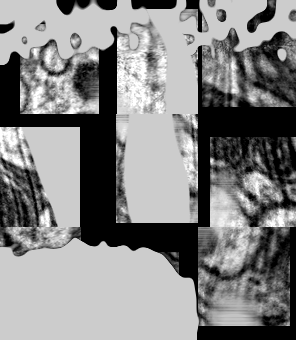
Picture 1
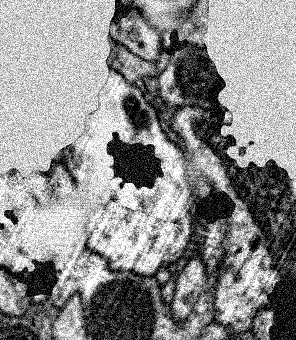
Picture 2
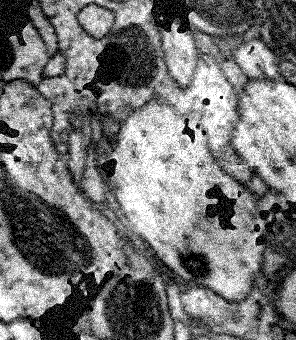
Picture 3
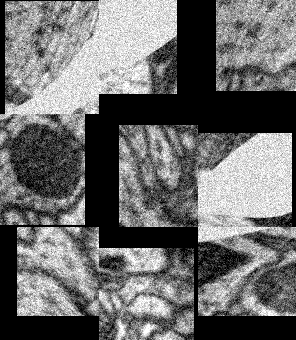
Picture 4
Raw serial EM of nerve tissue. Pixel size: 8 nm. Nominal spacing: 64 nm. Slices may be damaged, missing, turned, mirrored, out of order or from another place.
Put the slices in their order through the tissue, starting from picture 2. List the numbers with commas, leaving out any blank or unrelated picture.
2, 4, 3, 1

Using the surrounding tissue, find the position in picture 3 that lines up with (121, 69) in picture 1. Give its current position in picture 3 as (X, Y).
(148, 172)

